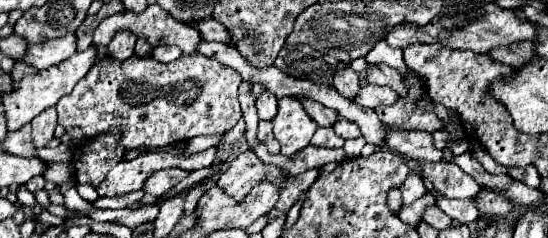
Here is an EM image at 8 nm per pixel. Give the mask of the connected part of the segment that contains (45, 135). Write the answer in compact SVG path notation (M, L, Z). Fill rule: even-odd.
M47 108L45 112L41 112L39 116L33 118L33 122L31 122L31 126L33 126L33 144L37 148L43 148L53 138L55 124L57 124L57 110L55 108Z

